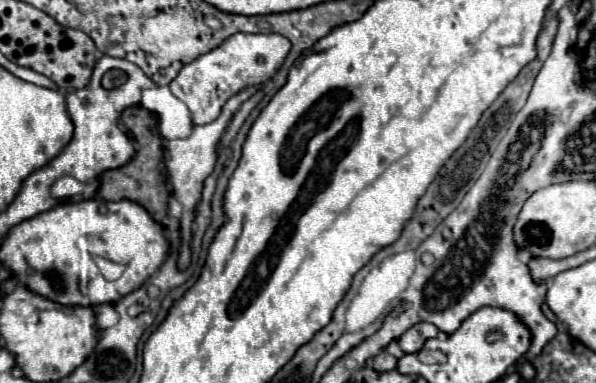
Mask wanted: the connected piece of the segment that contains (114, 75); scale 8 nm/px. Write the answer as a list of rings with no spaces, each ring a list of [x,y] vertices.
[[[109,70],[102,78],[102,86],[107,90],[112,90],[127,80],[126,74],[121,70]]]

